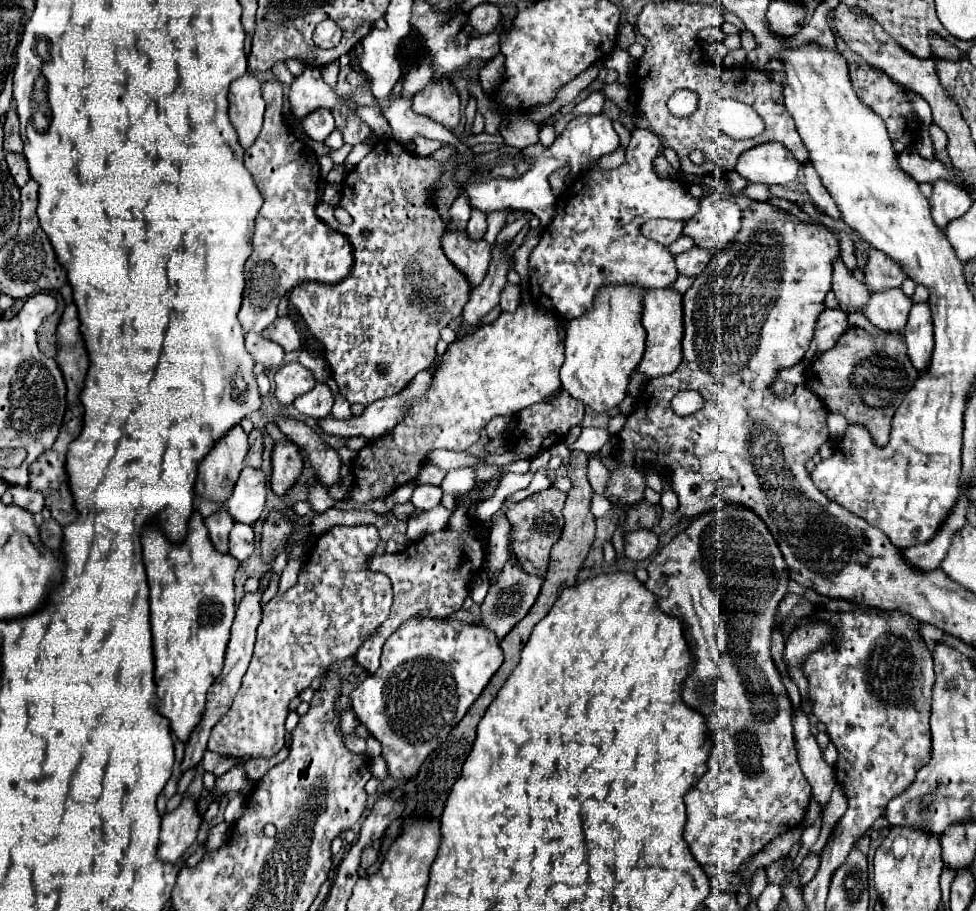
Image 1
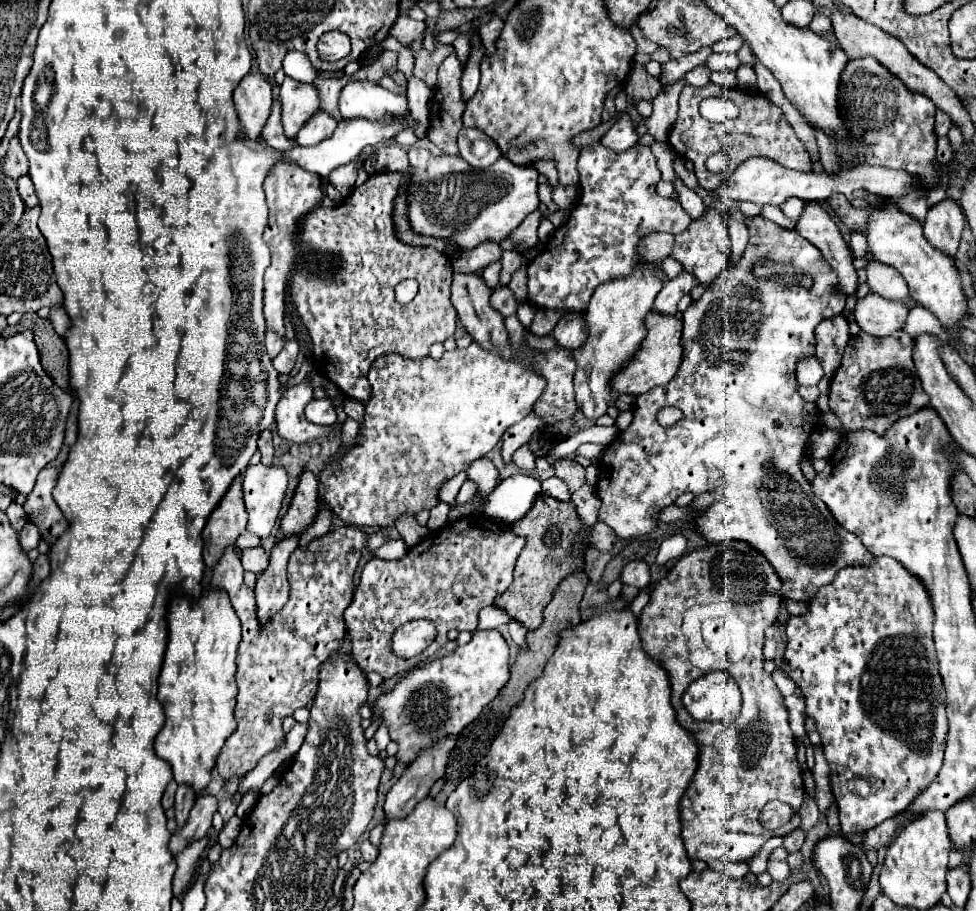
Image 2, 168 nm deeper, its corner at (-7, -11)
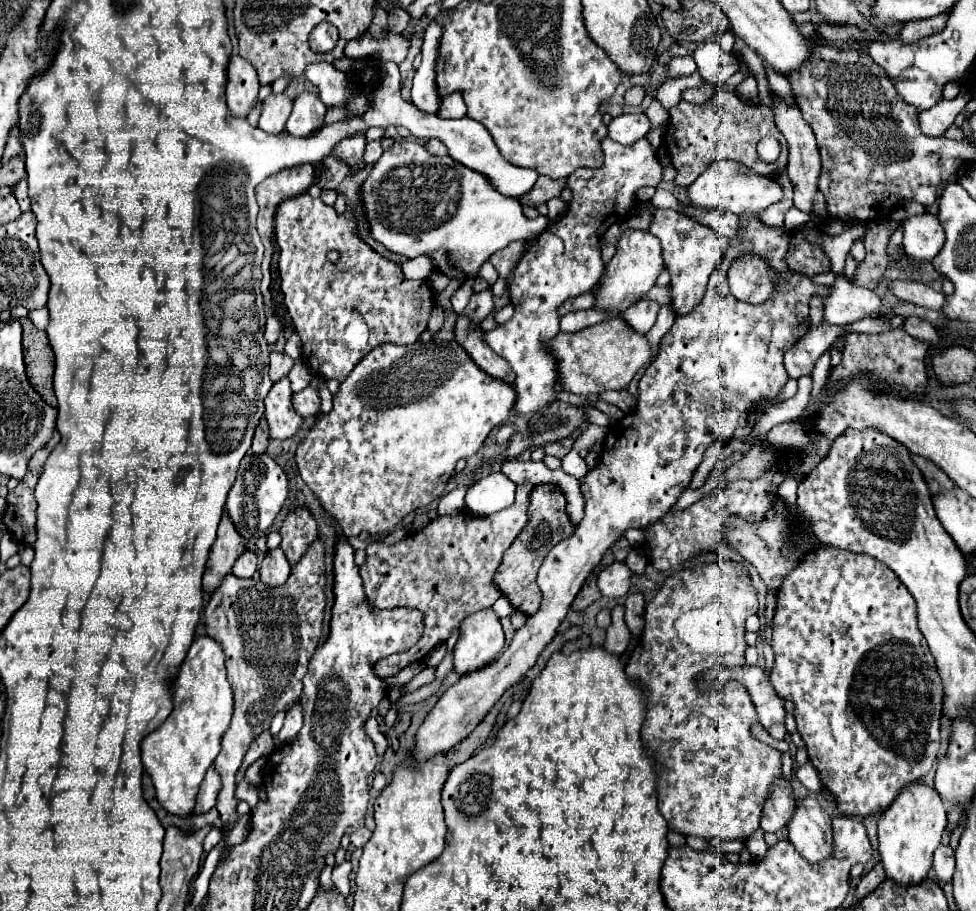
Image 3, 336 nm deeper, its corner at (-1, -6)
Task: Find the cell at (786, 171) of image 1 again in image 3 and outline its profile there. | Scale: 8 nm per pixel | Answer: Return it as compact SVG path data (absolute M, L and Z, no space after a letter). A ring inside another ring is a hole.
M716 161L708 167L708 171L704 171L688 187L688 195L690 195L692 205L698 209L714 207L714 209L724 209L724 211L742 215L742 213L762 213L766 207L770 207L772 203L778 203L784 197L784 189L774 177L760 175L754 169L744 167L742 163Z

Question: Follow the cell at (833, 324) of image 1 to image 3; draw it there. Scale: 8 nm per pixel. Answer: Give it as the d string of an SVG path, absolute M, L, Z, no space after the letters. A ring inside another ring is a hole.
M820 297L812 299L812 303L810 303L810 321L812 321L812 325L816 325L816 327L820 327L820 325L826 323L826 321L824 321L824 301L822 301Z

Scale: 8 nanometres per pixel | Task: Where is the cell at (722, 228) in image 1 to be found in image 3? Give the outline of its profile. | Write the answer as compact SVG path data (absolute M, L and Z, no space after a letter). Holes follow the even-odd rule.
M658 209L654 213L654 221L652 221L648 231L662 241L664 265L670 271L672 305L674 305L678 315L684 315L700 303L700 299L706 291L708 279L710 279L712 271L718 267L718 263L726 251L728 239L718 235L712 227L700 225L700 223L680 215L674 209Z

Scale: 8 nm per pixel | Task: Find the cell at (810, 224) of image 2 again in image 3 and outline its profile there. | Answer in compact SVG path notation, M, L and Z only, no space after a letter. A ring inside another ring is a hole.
M778 101L776 109L774 109L774 117L776 117L776 123L778 123L782 135L788 139L788 145L790 145L790 159L788 159L786 171L794 185L794 207L806 215L812 215L814 195L818 193L818 177L820 177L820 169L822 169L814 131L812 131L812 127L808 127L808 123L804 123L800 109L786 107L782 101Z

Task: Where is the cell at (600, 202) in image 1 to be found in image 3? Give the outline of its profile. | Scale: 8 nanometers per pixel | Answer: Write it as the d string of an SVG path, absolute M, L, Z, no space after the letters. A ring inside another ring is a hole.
M606 137L602 141L602 153L602 167L580 167L566 179L574 193L566 215L548 225L548 229L538 236L514 269L510 283L514 317L508 323L488 331L486 335L490 347L500 357L504 357L516 373L516 415L542 413L558 401L558 393L562 391L562 385L558 383L558 361L548 355L546 349L548 343L560 333L556 307L562 301L588 293L598 285L604 271L600 237L604 237L612 223L622 223L624 217L628 217L630 209L636 205L638 189L646 185L658 185L664 175L662 165L658 163L654 149L646 137L632 145L618 145Z

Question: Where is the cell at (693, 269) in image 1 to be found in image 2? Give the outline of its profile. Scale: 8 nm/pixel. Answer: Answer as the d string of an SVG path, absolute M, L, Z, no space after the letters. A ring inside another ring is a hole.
M682 272L678 278L664 282L664 288L658 292L652 310L658 314L672 316L676 312L676 304L682 298L682 294L688 294L696 284L698 284L696 278L688 272Z

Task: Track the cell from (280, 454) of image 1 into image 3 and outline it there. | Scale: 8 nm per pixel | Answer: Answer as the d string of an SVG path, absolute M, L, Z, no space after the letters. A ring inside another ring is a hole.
M300 505L284 519L280 535L282 535L280 549L286 553L290 563L296 563L296 559L304 555L304 547L308 547L308 543L312 543L312 539L318 537L316 517L310 513L306 505Z

